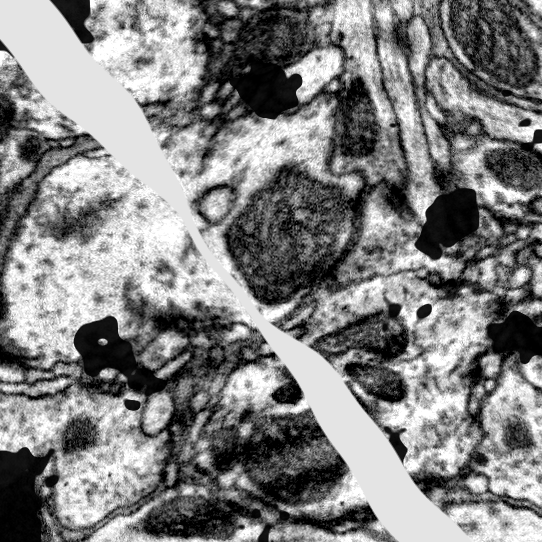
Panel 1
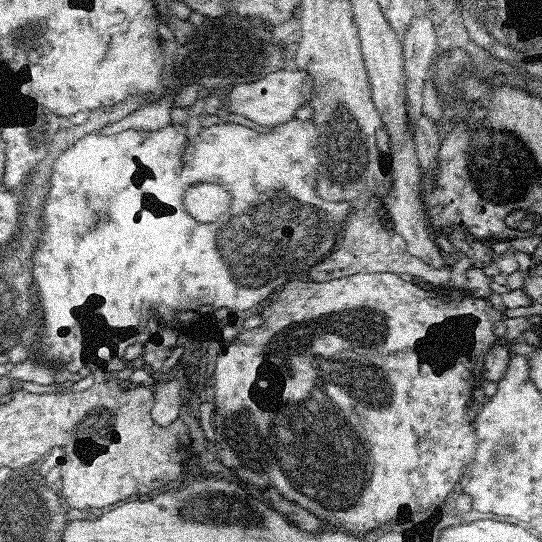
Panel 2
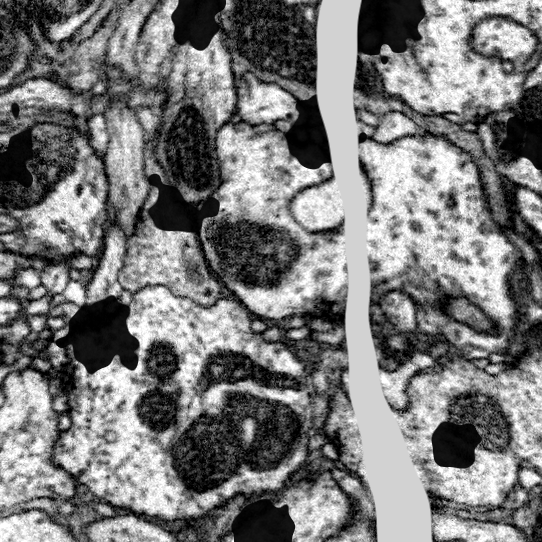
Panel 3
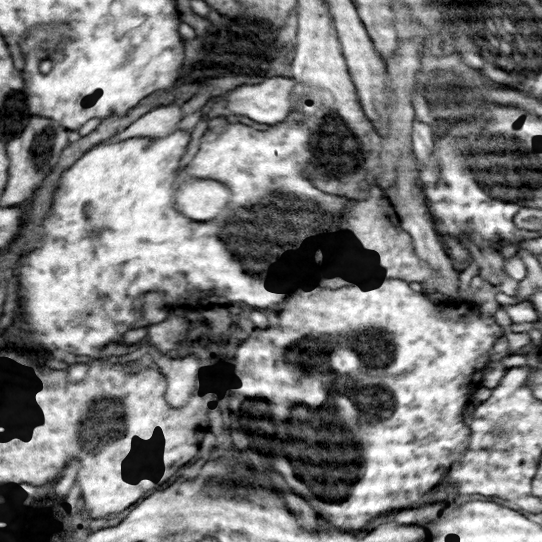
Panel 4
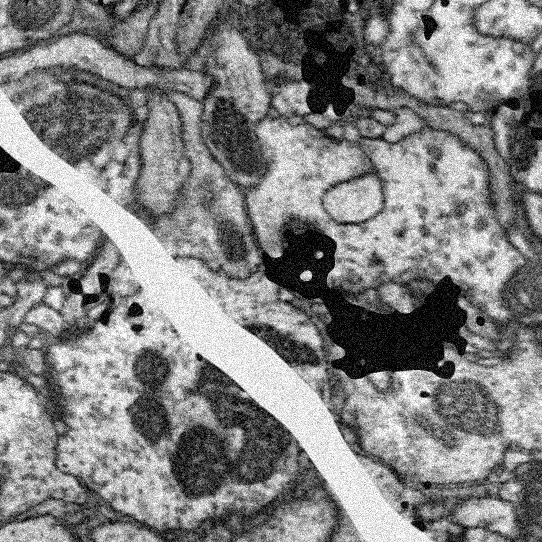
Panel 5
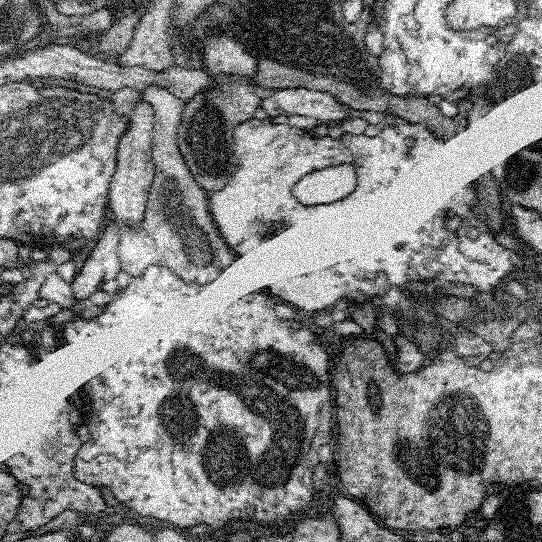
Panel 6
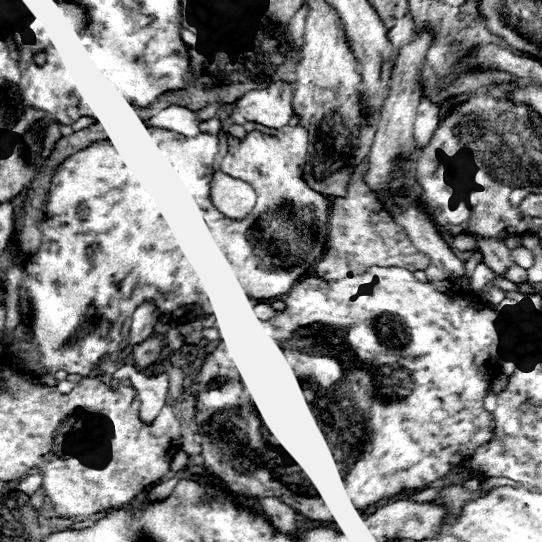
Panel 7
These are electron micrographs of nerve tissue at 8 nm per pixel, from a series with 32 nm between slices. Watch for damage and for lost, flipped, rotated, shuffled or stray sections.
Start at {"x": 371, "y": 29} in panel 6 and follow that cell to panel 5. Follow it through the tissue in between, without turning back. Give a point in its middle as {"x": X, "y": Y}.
{"x": 375, "y": 30}

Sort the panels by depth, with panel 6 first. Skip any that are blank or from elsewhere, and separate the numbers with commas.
6, 5, 3, 7, 4, 2, 1

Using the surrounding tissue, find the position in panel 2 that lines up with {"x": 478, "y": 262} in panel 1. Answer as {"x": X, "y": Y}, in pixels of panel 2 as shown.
{"x": 464, "y": 270}

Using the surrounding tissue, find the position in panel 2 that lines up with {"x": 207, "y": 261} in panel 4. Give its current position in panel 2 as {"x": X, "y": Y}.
{"x": 202, "y": 267}

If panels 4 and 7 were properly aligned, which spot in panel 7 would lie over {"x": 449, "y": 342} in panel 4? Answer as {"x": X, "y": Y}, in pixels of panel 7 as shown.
{"x": 461, "y": 327}

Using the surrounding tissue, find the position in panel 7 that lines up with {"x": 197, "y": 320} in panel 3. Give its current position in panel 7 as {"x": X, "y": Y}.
{"x": 343, "y": 296}

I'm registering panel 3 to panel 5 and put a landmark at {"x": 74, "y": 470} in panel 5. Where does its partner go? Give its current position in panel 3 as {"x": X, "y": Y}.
{"x": 66, "y": 467}

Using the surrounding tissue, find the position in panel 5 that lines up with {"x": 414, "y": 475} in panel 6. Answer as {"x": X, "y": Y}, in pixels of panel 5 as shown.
{"x": 432, "y": 435}

